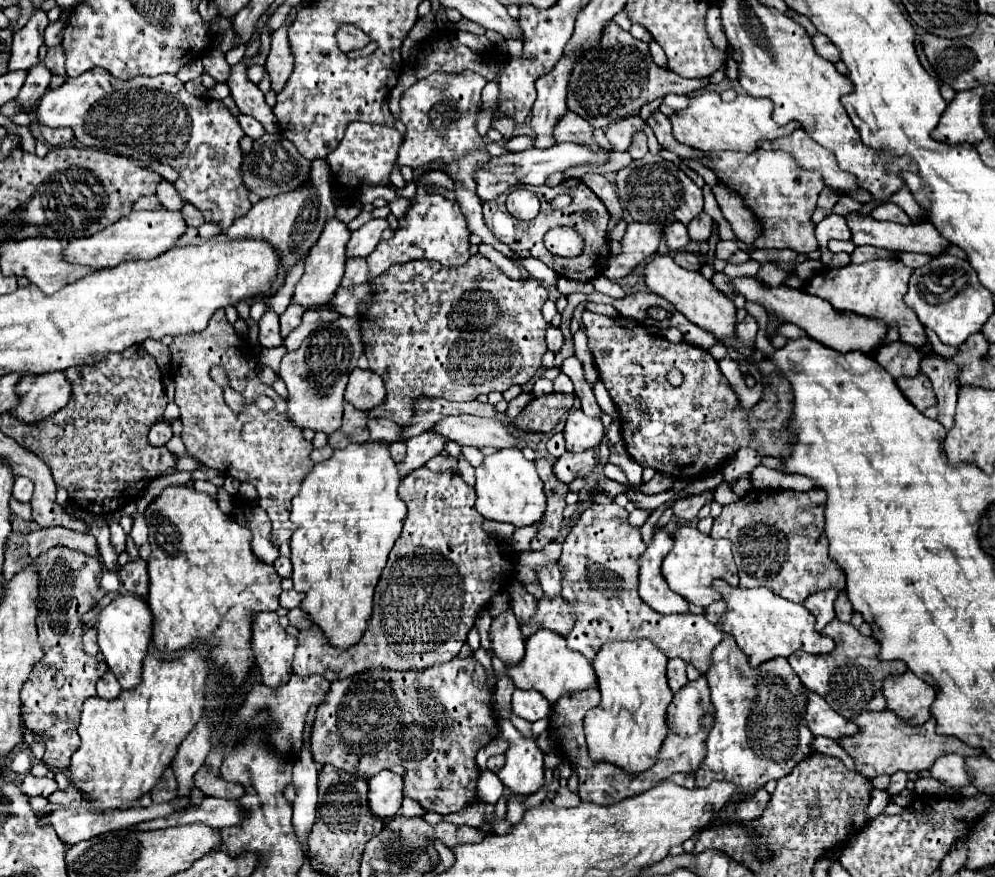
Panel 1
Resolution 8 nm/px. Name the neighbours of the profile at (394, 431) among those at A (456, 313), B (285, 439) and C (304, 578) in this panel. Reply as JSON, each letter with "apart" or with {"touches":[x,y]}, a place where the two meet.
{"A":{"touches":[387,419]},"B":"apart","C":{"touches":[381,441]}}

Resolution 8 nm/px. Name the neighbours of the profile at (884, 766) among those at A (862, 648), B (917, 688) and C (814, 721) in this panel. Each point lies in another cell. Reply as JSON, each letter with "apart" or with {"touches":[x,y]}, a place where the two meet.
{"A":{"touches":[866,710]},"B":{"touches":[905,720]},"C":{"touches":[851,734]}}

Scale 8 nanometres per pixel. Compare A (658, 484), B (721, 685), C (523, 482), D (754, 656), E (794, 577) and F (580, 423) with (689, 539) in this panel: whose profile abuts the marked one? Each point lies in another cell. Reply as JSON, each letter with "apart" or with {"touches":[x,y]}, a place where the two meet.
{"A":"apart","B":"apart","C":"apart","D":{"touches":[722,580]},"E":{"touches":[731,553]},"F":"apart"}

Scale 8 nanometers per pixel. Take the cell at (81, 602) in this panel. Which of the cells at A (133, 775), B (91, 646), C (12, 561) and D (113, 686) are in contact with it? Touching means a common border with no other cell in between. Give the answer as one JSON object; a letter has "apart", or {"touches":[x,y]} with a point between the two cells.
{"A":{"touches":[77,730]},"B":{"touches":[83,648]},"C":{"touches":[68,548]},"D":{"touches":[98,681]}}

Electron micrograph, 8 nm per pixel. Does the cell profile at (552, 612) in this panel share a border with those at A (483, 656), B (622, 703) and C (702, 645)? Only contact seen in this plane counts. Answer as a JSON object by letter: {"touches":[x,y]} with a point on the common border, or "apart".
{"A":"apart","B":"apart","C":{"touches":[572,610]}}

